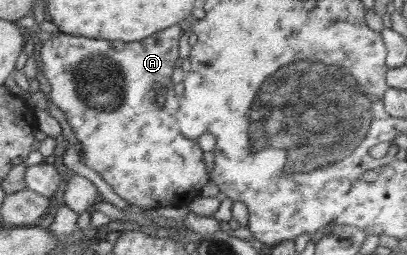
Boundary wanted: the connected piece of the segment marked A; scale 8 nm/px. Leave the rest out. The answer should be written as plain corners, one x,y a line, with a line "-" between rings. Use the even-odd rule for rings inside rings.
180,24
134,42
98,40
58,32
39,42
37,47
39,66
50,83
49,96
64,112
81,144
81,162
98,172
129,205
140,205
146,210
162,206
188,207
194,198
201,196
202,187
210,180
198,142
182,138
176,128
179,98
175,96
172,75
178,62
178,42
182,34
-
160,92
164,92
166,99
162,108
156,104

